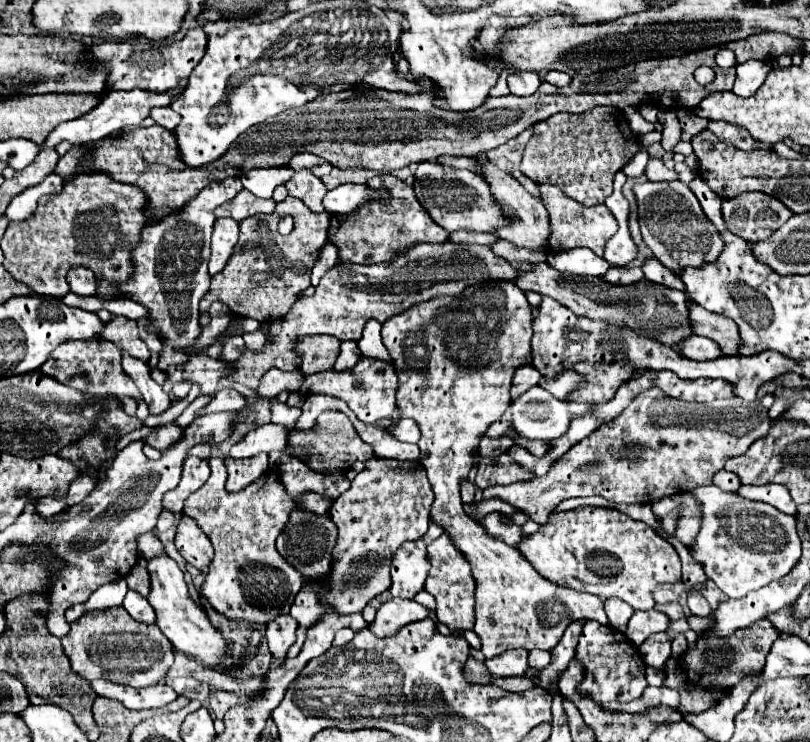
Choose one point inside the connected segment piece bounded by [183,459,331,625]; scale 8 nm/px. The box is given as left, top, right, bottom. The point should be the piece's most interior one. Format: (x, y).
(248, 580)

